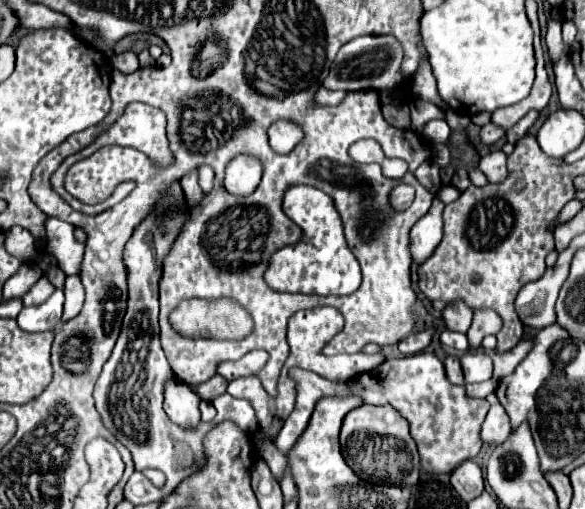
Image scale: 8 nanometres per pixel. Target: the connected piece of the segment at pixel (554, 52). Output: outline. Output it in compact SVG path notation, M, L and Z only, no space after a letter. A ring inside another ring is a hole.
M551 18L547 24L547 34L545 34L545 42L547 42L547 50L551 60L555 62L561 54L563 54L563 40L561 40L561 20Z

